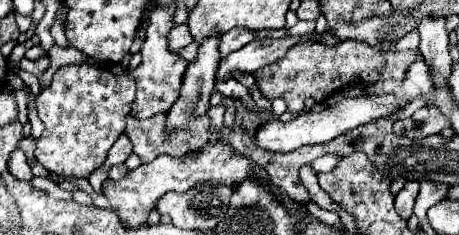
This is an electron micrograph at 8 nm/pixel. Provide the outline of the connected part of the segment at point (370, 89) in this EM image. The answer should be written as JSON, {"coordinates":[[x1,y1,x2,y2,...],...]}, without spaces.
{"coordinates":[[423,58,415,60,403,80,381,80,371,86,363,86,365,96,383,96,383,94,395,94,395,98,403,98,407,102,415,98,423,98,425,106,435,106,435,84,433,74]]}

